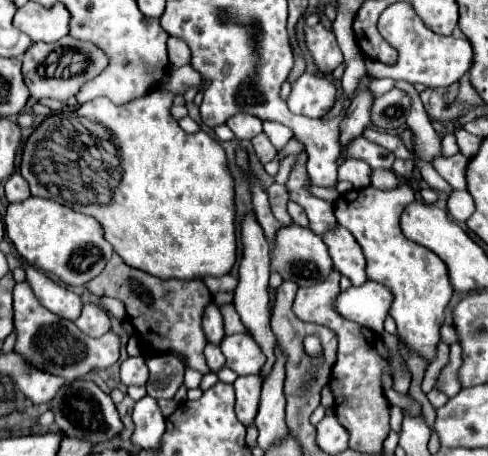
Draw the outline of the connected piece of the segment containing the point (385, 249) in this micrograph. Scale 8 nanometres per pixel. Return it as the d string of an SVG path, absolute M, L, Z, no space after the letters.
M401 182L397 188L391 190L377 190L373 186L351 190L347 194L341 194L335 200L333 208L337 222L345 226L363 248L367 260L367 278L389 286L393 294L389 314L397 324L397 334L409 344L411 350L433 360L435 346L439 344L439 326L445 320L443 310L449 304L453 286L449 282L445 262L441 262L441 258L437 258L437 254L433 254L431 250L409 242L401 234L401 210L413 200L415 190L409 186L409 182Z

